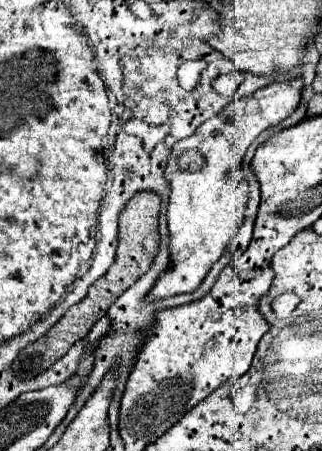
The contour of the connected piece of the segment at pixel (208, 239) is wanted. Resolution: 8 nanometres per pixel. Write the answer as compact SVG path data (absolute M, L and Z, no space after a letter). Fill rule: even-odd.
M302 81L292 85L270 85L246 99L228 103L224 111L202 123L194 135L172 147L166 165L166 181L170 185L168 231L170 231L170 267L162 271L144 303L156 303L200 287L212 263L226 251L234 231L244 221L248 203L248 183L242 171L244 155L250 143L268 127L286 119L300 103Z

